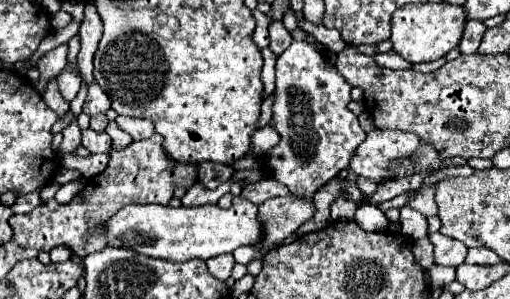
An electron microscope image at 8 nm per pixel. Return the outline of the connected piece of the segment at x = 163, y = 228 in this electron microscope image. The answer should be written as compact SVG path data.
M233 197L233 205L229 209L221 209L219 205L199 205L199 207L169 207L169 205L127 205L123 207L105 227L105 235L109 237L111 247L125 247L149 257L167 259L167 261L189 261L189 259L211 259L223 253L233 253L243 245L259 245L263 239L263 223L259 219L259 205L239 197Z

